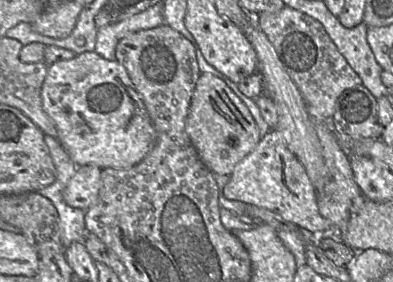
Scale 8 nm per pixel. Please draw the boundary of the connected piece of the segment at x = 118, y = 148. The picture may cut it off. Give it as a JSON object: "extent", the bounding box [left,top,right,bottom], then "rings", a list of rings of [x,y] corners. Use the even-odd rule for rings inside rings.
{"extent":[41,51,156,169],"rings":[[[95,51],[85,52],[77,55],[71,60],[63,60],[48,65],[47,74],[41,91],[42,107],[47,116],[54,123],[57,130],[57,139],[70,160],[77,166],[95,165],[100,169],[115,168],[128,169],[140,163],[152,150],[156,141],[156,132],[145,109],[143,101],[136,91],[126,69],[117,61],[109,61],[101,57]]]}

